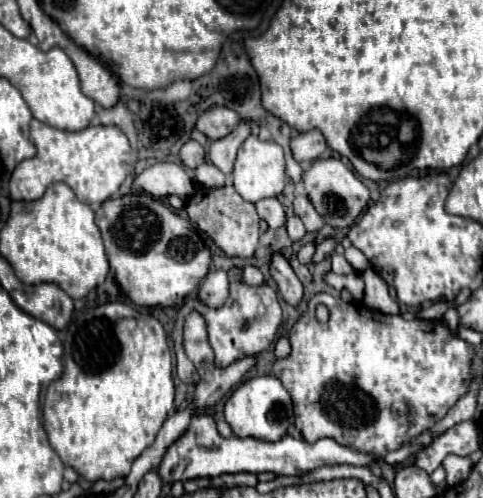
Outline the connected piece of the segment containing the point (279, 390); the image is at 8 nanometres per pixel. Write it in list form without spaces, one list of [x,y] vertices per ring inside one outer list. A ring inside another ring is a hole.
[[[273,375],[253,377],[241,383],[231,397],[225,401],[225,421],[231,425],[233,433],[239,437],[255,437],[261,441],[277,441],[287,433],[287,427],[293,423],[293,405],[291,397]]]

